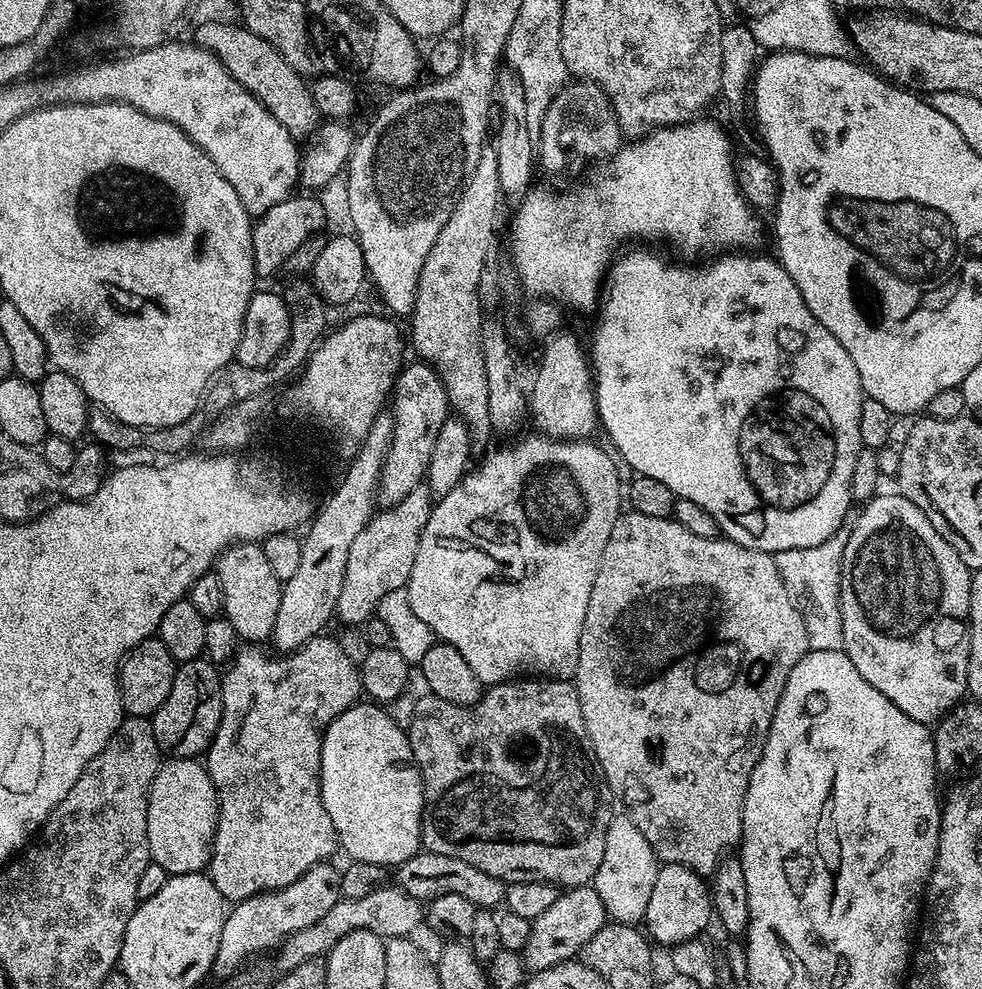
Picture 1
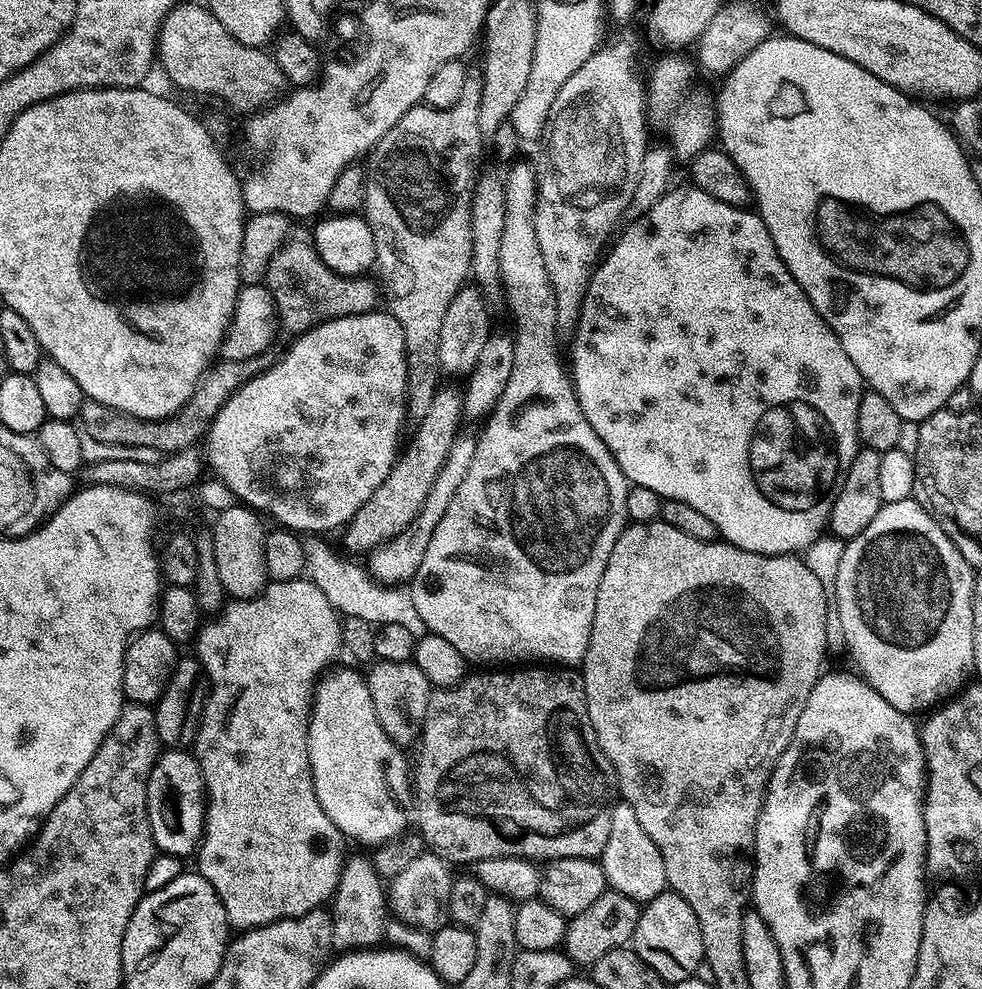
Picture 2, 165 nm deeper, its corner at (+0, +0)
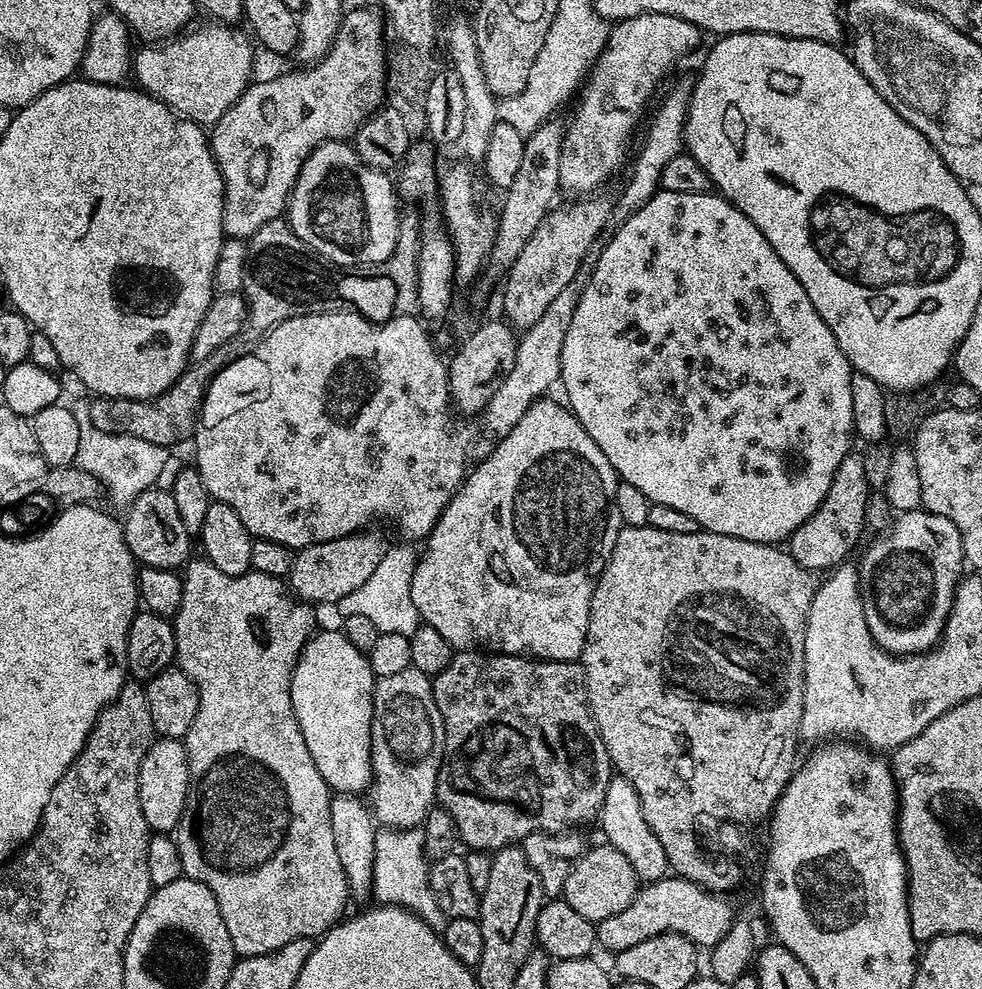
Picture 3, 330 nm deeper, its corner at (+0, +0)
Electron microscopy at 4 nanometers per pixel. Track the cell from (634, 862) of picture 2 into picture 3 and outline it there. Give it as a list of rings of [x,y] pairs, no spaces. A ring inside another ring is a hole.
[[[613,775],[610,786],[606,786],[606,798],[602,798],[602,806],[598,817],[598,825],[604,831],[603,839],[619,850],[634,866],[637,881],[651,882],[662,880],[669,875],[670,869],[666,850],[662,850],[662,842],[658,842],[658,834],[646,826],[646,818],[642,818],[642,802],[638,798],[638,790],[630,786],[625,776]]]

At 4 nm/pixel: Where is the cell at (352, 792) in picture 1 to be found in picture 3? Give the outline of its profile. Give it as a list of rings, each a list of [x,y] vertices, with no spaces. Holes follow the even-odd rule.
[[[317,631],[309,638],[292,671],[292,709],[298,718],[306,750],[318,766],[318,774],[336,794],[360,794],[372,782],[372,690],[374,677],[367,655],[344,636],[343,631]]]

